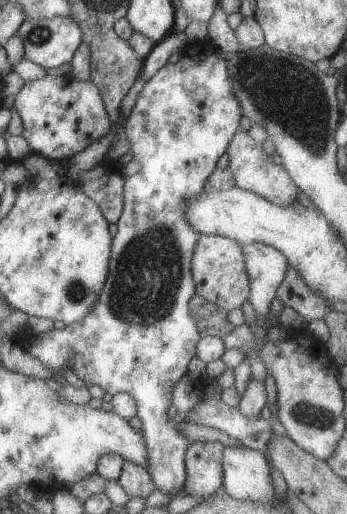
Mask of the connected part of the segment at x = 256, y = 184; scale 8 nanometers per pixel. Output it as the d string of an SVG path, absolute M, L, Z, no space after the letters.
M238 128L234 136L230 139L225 152L228 155L228 167L234 176L235 186L264 198L276 206L290 206L302 195L296 184L288 176L288 173L281 165L277 165L272 160L272 155L267 155L260 142L252 140L247 132Z

